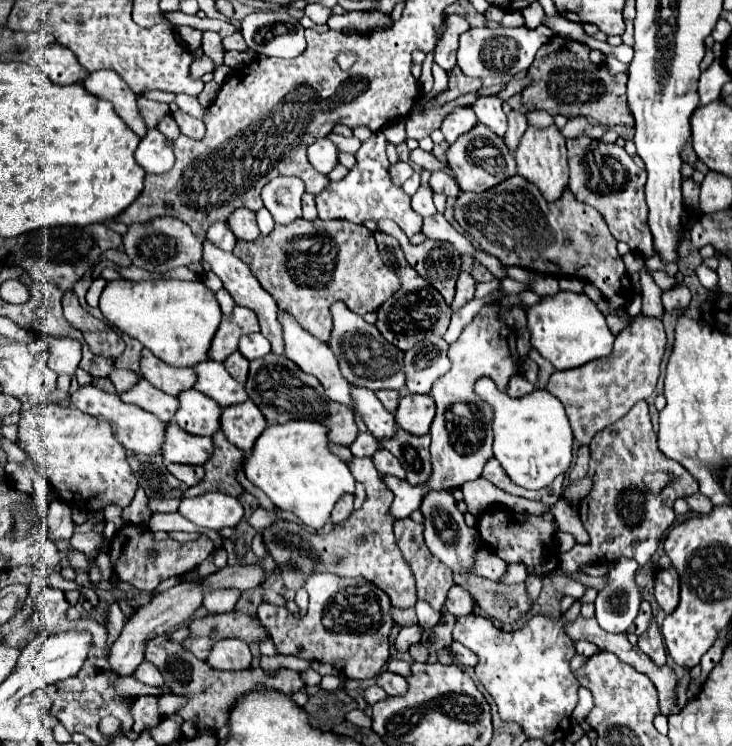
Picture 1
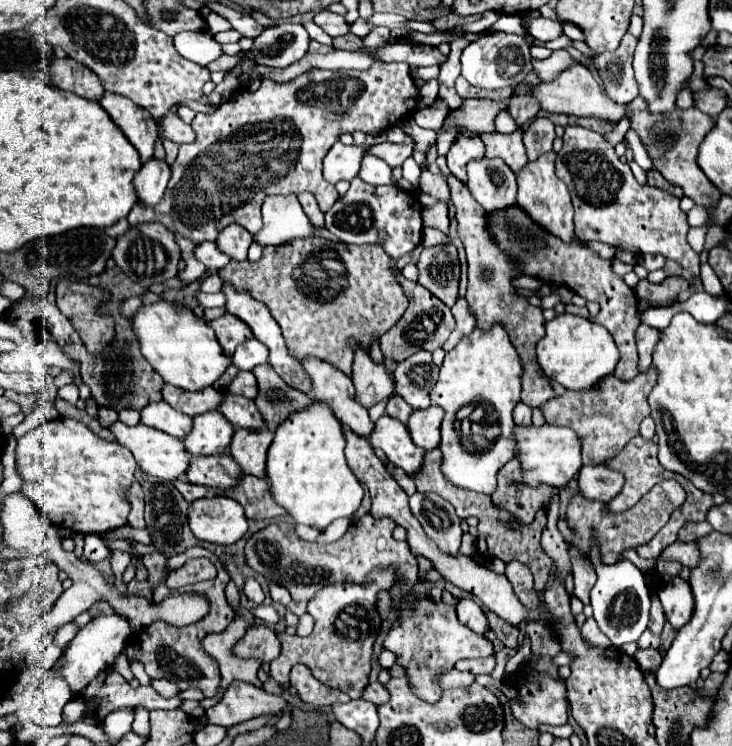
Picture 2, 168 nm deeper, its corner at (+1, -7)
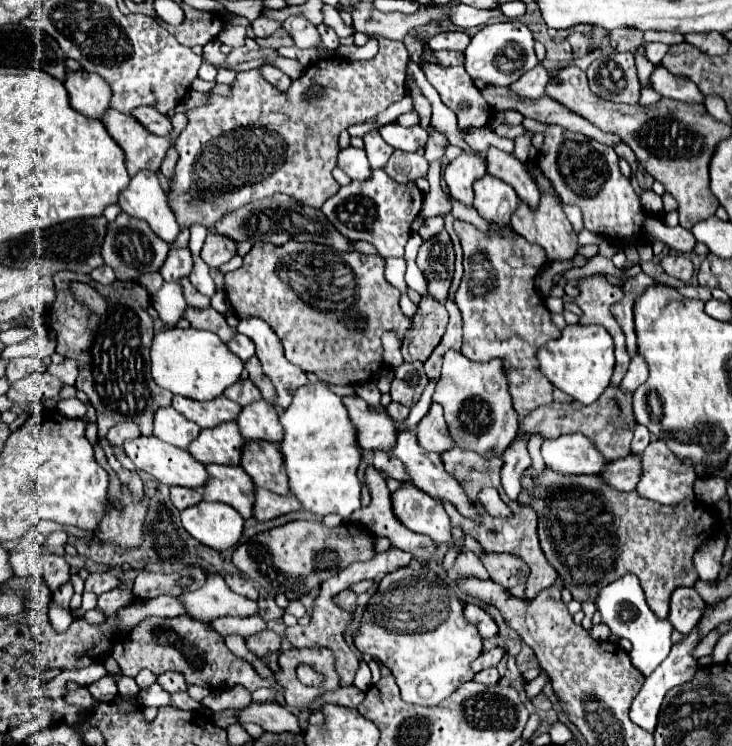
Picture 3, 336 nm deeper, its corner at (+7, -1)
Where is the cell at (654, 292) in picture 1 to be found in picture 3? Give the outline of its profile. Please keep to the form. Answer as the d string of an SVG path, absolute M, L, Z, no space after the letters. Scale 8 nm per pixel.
M636 354L634 360L630 362L630 368L628 368L628 372L626 372L626 376L624 376L624 380L620 382L618 388L620 388L624 394L634 394L634 390L636 390L640 384L644 384L646 378L648 378L648 366L646 366L644 358L642 358L640 354Z

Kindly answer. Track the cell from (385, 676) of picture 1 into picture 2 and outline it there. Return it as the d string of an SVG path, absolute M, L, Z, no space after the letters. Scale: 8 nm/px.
M370 682L368 686L366 686L366 690L364 690L364 694L362 694L362 698L366 698L366 700L372 700L374 704L384 704L384 702L388 702L390 700L390 692L386 690L386 686L384 684L380 684L380 682Z

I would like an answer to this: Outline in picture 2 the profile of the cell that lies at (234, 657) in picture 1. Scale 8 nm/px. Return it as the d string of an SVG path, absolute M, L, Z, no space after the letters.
M234 680L226 688L222 700L210 710L206 710L206 714L210 724L230 728L234 724L246 722L260 714L276 714L284 706L286 706L286 700L282 696L268 694L250 682Z

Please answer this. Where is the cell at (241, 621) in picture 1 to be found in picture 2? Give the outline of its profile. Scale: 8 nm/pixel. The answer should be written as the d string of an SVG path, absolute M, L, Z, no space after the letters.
M248 626L246 634L234 644L232 654L238 658L258 658L270 662L280 654L280 642L268 626Z

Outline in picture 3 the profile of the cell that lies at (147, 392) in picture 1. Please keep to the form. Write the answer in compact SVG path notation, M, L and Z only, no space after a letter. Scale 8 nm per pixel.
M166 406L158 410L154 416L154 436L162 442L174 444L178 448L188 448L188 444L200 434L200 426L194 426L194 422L182 418L172 406Z

